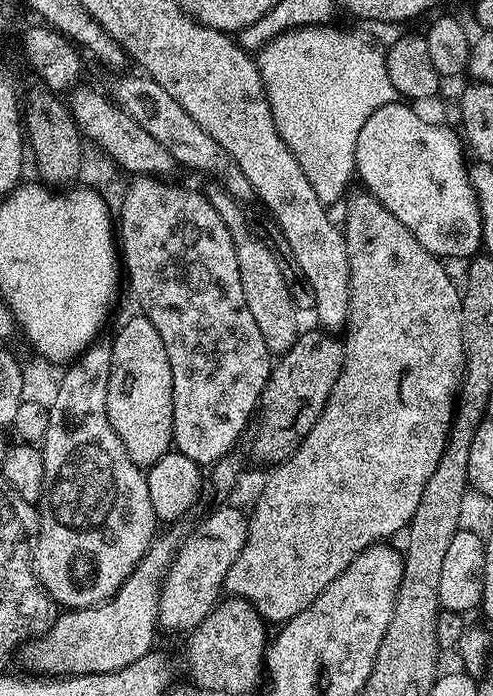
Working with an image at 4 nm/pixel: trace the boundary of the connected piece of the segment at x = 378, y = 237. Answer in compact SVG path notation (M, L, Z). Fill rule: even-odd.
M360 190L357 196L349 195L346 200L348 204L348 221L342 224L342 231L344 234L344 241L346 242L346 258L350 262L350 306L348 307L348 322L346 325L346 333L348 337L343 337L342 343L344 345L344 365L342 370L338 374L338 382L334 382L334 390L330 394L330 398L326 402L326 406L322 410L322 414L318 418L318 422L314 422L314 426L310 430L310 434L306 434L306 438L300 441L296 452L288 457L287 460L275 465L271 469L272 472L268 476L268 481L264 484L264 489L260 492L260 497L256 500L256 505L253 506L252 512L248 516L248 533L246 534L246 542L242 546L242 550L238 554L238 558L234 558L234 562L230 566L230 570L226 574L224 579L223 591L228 596L241 596L243 600L249 600L254 607L256 607L256 613L259 616L264 617L265 621L283 622L294 618L298 614L302 614L302 610L306 610L306 606L310 606L310 602L314 602L314 598L318 598L318 594L322 594L322 590L326 590L326 586L330 586L330 582L334 582L334 578L338 578L338 574L342 574L342 570L346 570L346 566L350 566L350 562L354 562L354 558L358 554L362 554L362 550L366 550L372 544L378 544L387 541L388 536L392 536L395 532L403 533L407 529L408 523L414 518L414 510L418 510L418 502L422 502L422 490L426 490L426 482L430 482L430 474L434 474L434 466L438 466L438 458L442 458L444 453L444 447L448 441L448 431L452 428L452 413L456 406L456 394L460 390L460 383L464 381L464 347L462 346L462 302L460 297L462 295L461 289L452 281L452 276L443 268L441 257L427 252L423 248L421 242L414 234L403 225L382 204L382 202L375 199L372 193L367 190Z

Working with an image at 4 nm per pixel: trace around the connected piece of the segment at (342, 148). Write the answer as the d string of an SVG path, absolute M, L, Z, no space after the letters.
M333 24L302 25L278 33L255 57L276 128L298 158L302 172L310 186L314 186L314 194L318 194L326 206L333 206L340 199L341 203L346 196L344 187L357 175L355 147L366 120L379 107L398 100L394 82L390 82L390 74L386 72L385 45L380 45L379 38L372 32L363 32L360 28L335 28Z

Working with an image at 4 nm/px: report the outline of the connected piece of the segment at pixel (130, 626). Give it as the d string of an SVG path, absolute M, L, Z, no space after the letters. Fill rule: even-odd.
M157 535L140 559L135 570L127 576L124 584L110 600L89 608L64 610L53 619L51 628L42 636L35 637L19 649L20 664L25 673L59 678L102 674L122 670L130 662L138 662L147 652L153 651L158 633L158 606L160 588L164 576L176 557L177 537Z

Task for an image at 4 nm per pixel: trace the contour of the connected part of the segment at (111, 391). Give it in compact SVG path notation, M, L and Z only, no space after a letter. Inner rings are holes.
M135 314L116 332L116 337L111 337L112 345L112 365L110 366L110 382L106 386L106 414L110 418L110 426L114 426L114 432L118 434L118 438L122 438L122 446L126 446L126 454L130 454L130 458L141 466L151 466L154 462L158 462L158 458L162 458L173 447L172 439L172 415L174 414L174 402L172 401L172 375L170 374L170 358L166 358L166 346L162 342L158 330L154 330L154 322L150 322L147 316L143 314Z

